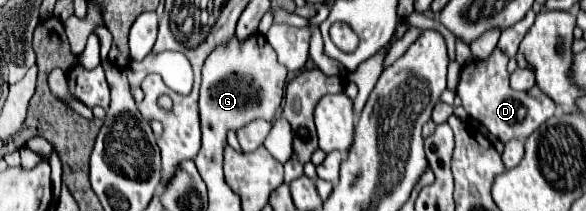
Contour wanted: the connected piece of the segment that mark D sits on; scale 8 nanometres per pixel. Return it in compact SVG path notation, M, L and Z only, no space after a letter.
M495 49L489 59L473 61L465 65L461 69L461 81L457 85L457 95L461 97L463 109L467 111L467 115L479 121L501 143L529 137L541 123L553 117L557 109L553 99L549 99L549 95L545 95L539 87L533 87L523 93L513 91L509 85L507 63L509 63L509 57L503 55L499 49Z

